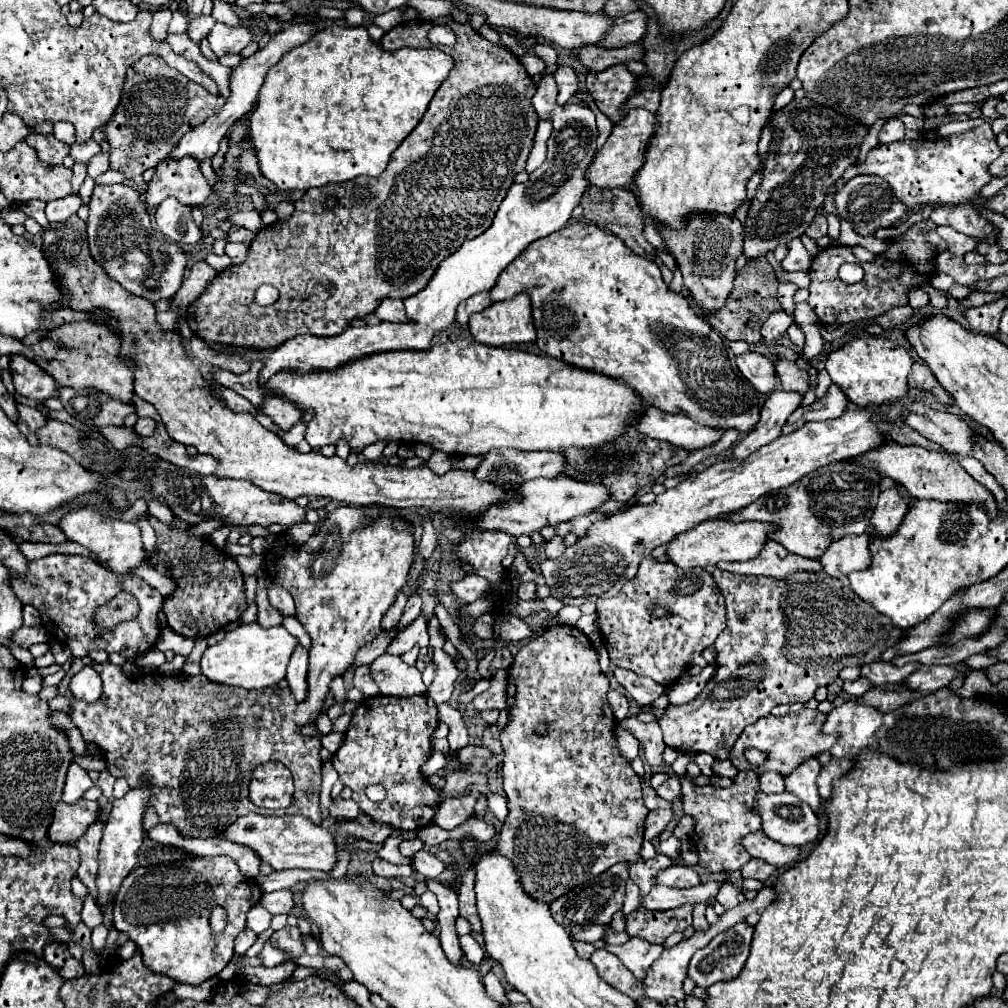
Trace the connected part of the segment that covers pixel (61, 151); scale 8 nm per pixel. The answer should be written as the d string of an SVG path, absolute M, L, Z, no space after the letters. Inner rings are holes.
M30 132L26 142L38 152L42 162L48 164L62 164L64 156L68 156L70 146L66 142L60 142L54 138L54 134L38 134L38 132Z

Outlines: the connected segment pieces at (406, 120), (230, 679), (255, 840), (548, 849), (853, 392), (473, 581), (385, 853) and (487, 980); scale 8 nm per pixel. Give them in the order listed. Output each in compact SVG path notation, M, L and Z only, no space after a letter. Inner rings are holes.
M332 26L318 30L310 42L286 52L284 58L268 70L258 94L258 104L250 118L250 136L262 174L286 192L306 192L356 176L380 176L386 170L390 154L418 126L452 66L452 56L438 48L402 48L386 52L368 36L364 26Z
M258 622L242 624L234 630L228 630L224 640L214 646L208 646L200 658L202 674L214 684L240 686L244 690L262 690L268 686L276 686L286 676L288 660L294 652L296 638L288 634L284 626L262 628Z
M246 814L238 818L220 838L250 846L266 864L274 870L286 868L312 868L320 872L330 872L336 866L336 840L326 826L316 826L304 816L260 816Z
M548 626L544 632L540 632L536 638L532 638L526 646L520 648L512 666L508 668L508 714L510 714L510 720L508 720L506 728L500 730L500 742L502 742L502 750L504 750L502 778L504 778L504 792L508 798L510 812L504 820L500 834L498 834L498 844L494 850L514 862L516 872L522 876L524 890L528 894L532 894L532 898L542 900L542 902L552 902L552 900L564 896L566 892L570 892L578 884L592 880L594 876L602 874L604 870L608 870L610 866L614 866L618 862L632 864L632 862L640 860L640 848L644 842L644 820L650 810L646 808L646 804L642 800L640 776L632 770L630 762L618 750L618 744L614 738L616 718L614 718L614 714L608 706L608 700L606 700L608 690L610 690L610 682L608 682L608 676L598 666L598 654L596 654L592 642L588 640L588 636L584 632L580 632L576 626ZM542 722L546 722L550 726L550 730L544 738L538 738L538 736L534 736L534 726L542 724ZM600 842L604 842L606 848L600 848Z
M860 336L828 354L826 370L834 384L842 388L848 400L856 406L880 406L884 402L900 400L908 394L908 372L912 368L912 356L908 350L892 340L878 336Z
M466 576L464 580L452 584L452 592L464 602L478 600L480 594L484 594L484 590L488 590L488 582L484 582L484 578L480 576Z
M394 829L392 834L386 839L382 849L377 853L377 855L396 865L409 864L412 862L412 858L403 857L399 852L399 844L404 839L416 838L416 831L404 831Z
M486 974L484 976L484 986L486 986L486 992L496 1000L496 1002L500 1002L500 1004L506 1004L508 1000L506 1000L506 992L504 992L504 986L498 982L498 978L494 976L494 974Z

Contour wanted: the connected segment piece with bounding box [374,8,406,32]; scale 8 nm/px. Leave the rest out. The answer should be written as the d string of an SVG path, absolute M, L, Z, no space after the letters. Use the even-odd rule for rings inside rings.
M398 8L398 10L390 10L390 12L386 12L386 14L382 14L382 16L376 16L374 18L374 24L378 24L382 30L392 30L392 28L396 28L402 20L404 20L404 16L402 16L402 12L404 12L406 8Z

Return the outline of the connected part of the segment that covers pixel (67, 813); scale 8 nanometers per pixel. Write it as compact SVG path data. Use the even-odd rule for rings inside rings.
M78 800L76 804L64 804L58 802L48 836L52 842L60 844L74 844L92 822L100 820L100 804L90 802L90 800Z

